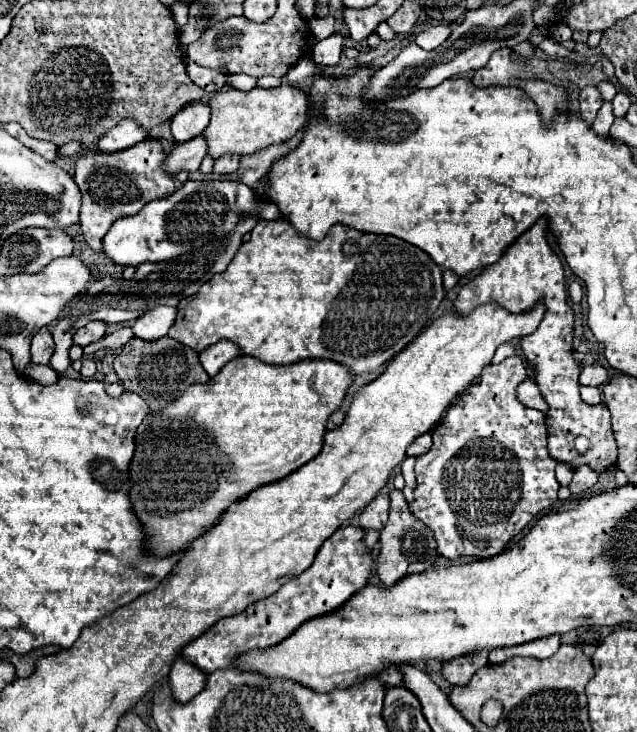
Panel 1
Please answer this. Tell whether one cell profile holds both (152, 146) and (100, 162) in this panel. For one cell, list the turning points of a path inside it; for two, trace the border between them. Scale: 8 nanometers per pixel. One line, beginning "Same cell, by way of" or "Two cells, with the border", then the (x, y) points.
Same cell, by way of (146, 147), (111, 158)

